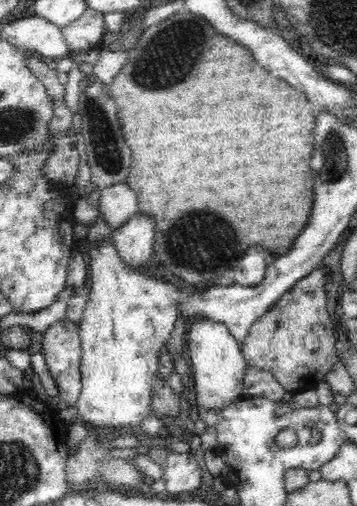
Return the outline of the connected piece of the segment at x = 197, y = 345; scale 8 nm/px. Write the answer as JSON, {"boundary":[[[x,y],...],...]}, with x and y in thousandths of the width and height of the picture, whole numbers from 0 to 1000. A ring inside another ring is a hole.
{"boundary":[[[563,628],[560,636],[538,640],[529,652],[529,686],[541,715],[546,771],[557,806],[608,806],[619,812],[650,798],[683,777],[683,743],[692,719],[681,709],[664,672],[647,662],[633,642],[591,630]]]}

